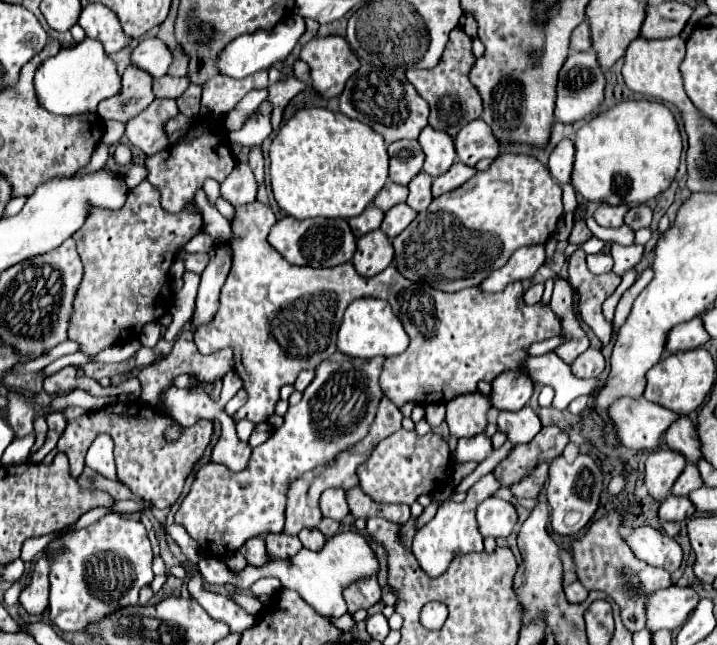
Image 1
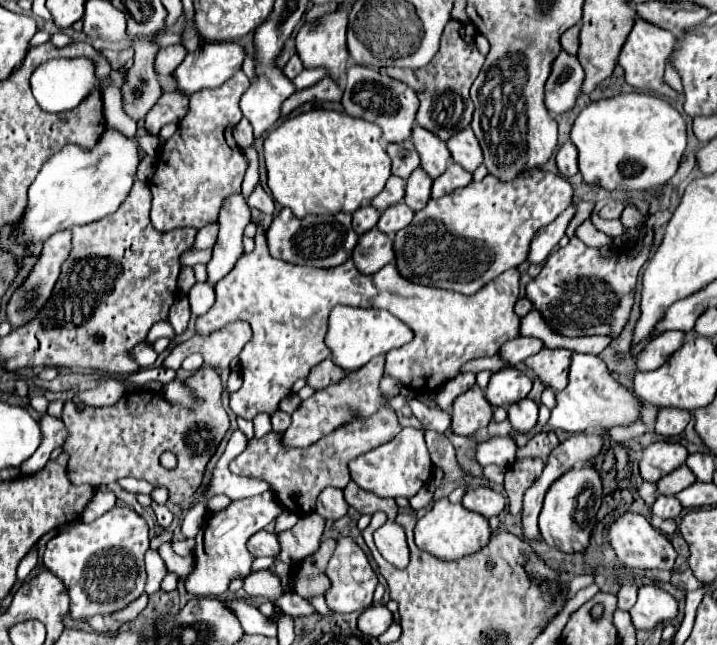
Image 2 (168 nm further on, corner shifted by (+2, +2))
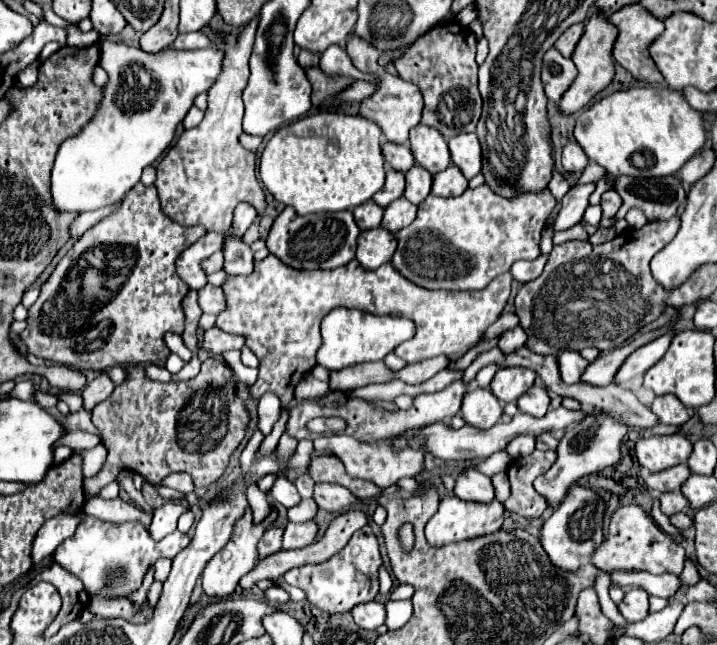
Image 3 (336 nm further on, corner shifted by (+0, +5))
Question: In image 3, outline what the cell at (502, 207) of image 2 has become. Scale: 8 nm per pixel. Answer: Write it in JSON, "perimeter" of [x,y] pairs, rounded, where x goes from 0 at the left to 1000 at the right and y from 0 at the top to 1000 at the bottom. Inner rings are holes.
{"perimeter":[[[681,285],[628,307],[600,301],[583,319],[580,341],[550,363],[555,384],[547,409],[572,437],[597,450],[672,450],[717,406],[753,397],[753,360],[773,319],[775,307],[764,291],[717,307],[689,301]],[[600,425],[608,428],[597,431]]]}

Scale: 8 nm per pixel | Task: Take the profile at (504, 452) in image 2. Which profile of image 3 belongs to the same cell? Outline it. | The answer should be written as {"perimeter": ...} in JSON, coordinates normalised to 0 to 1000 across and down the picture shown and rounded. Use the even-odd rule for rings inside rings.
{"perimeter":[[[722,676],[722,679],[711,682],[703,698],[711,710],[722,713],[722,710],[731,710],[731,707],[745,701],[745,682],[748,682],[745,676]]]}

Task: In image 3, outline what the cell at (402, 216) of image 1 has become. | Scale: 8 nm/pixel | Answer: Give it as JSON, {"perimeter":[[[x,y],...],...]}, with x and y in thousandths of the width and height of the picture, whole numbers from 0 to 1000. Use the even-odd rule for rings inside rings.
{"perimeter":[[[563,304],[558,310],[550,310],[538,326],[536,326],[536,338],[533,338],[533,350],[541,360],[555,360],[561,353],[566,353],[569,347],[575,347],[575,341],[580,338],[580,319],[575,319]]]}

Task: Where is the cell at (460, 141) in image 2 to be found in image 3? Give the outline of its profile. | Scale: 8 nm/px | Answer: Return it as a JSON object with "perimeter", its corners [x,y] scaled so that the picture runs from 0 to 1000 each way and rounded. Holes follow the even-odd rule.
{"perimeter":[[[642,208],[625,217],[630,251],[644,264],[644,270],[656,279],[672,264],[672,236],[669,220],[661,208]]]}

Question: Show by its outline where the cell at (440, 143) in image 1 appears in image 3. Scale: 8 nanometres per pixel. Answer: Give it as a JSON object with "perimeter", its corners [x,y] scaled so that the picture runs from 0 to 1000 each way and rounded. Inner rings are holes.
{"perimeter":[[[583,192],[572,202],[572,229],[577,248],[600,270],[622,264],[628,254],[628,236],[622,217],[600,195]]]}

